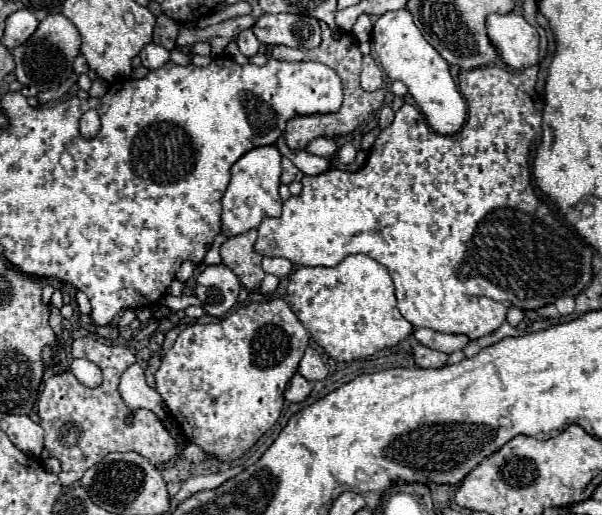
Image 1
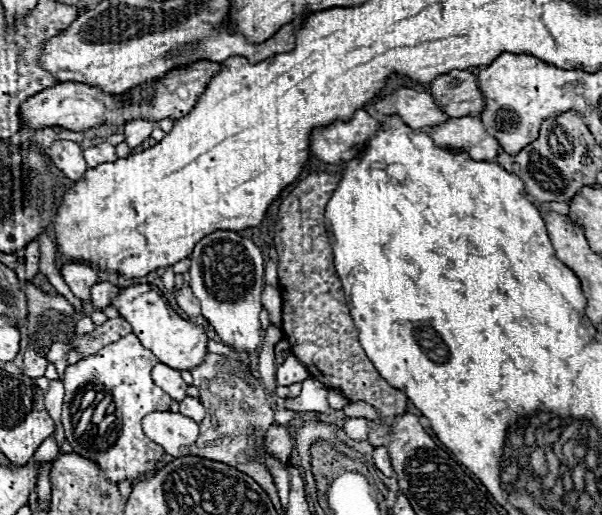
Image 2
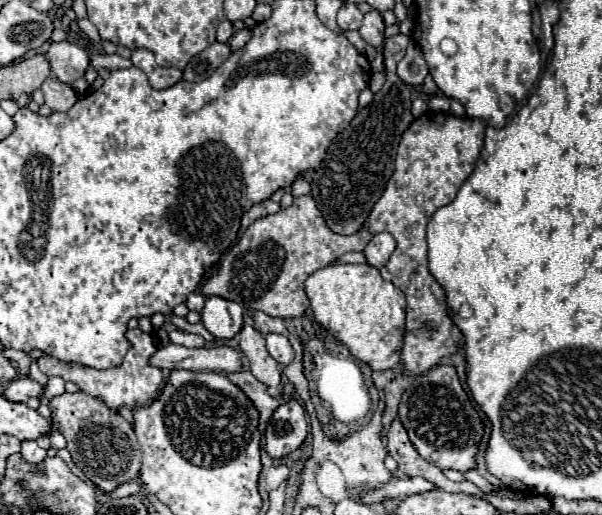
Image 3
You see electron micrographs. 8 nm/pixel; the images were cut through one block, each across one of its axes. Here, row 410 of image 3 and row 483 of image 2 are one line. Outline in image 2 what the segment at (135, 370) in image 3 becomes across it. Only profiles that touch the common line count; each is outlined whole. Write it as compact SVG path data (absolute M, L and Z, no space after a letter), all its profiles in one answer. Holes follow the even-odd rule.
M134 334L124 336L118 342L108 344L102 348L98 354L88 356L76 364L70 364L64 374L64 386L66 386L66 396L64 396L64 406L62 406L62 426L66 432L66 440L72 444L72 450L92 458L98 462L106 474L106 478L114 484L122 480L138 480L154 470L158 470L160 460L162 460L162 448L148 440L142 432L142 416L154 412L154 410L168 410L172 398L158 388L152 378L150 378L150 368L158 362L158 358L140 344L140 340ZM90 390L96 390L104 396L112 396L114 410L106 414L102 430L96 432L96 438L92 444L80 444L80 438L76 436L76 424L82 418L80 402L82 396ZM82 394L82 396L80 396ZM152 462L152 468L146 468L146 464Z

